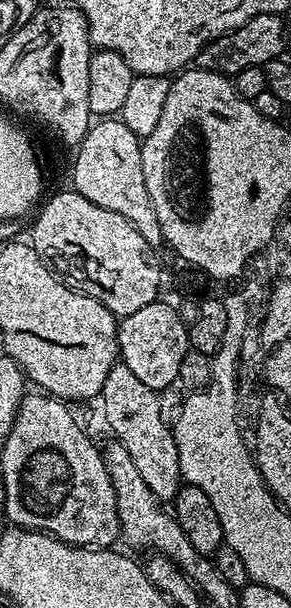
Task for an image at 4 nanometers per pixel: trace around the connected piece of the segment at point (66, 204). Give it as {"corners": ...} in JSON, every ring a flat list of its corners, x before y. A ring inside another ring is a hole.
{"corners":[[72,190,57,192,49,201,47,200,40,205,41,213,33,224,31,243,54,272,75,286,77,291,86,292,91,298,103,302,103,306,107,306,107,310,111,310,118,318,135,314,135,310,140,310,158,299,162,291,163,271,155,262,157,252,154,245,147,243,143,234,139,234,134,224,111,210,103,210,103,206,95,206,95,202]]}

